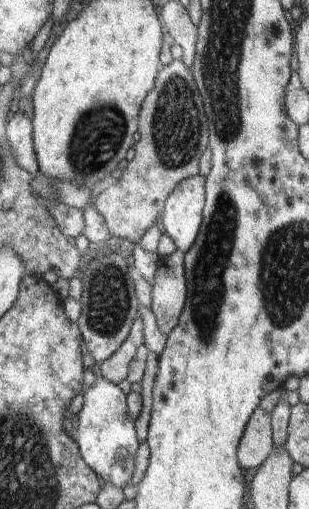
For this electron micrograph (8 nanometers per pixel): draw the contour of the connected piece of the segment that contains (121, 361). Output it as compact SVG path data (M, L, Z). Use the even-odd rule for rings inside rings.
M138 316L132 324L128 337L120 346L120 349L104 363L100 364L102 377L114 385L118 385L120 381L124 381L128 377L129 365L136 355L138 348L145 345L145 337L143 333L143 321Z

